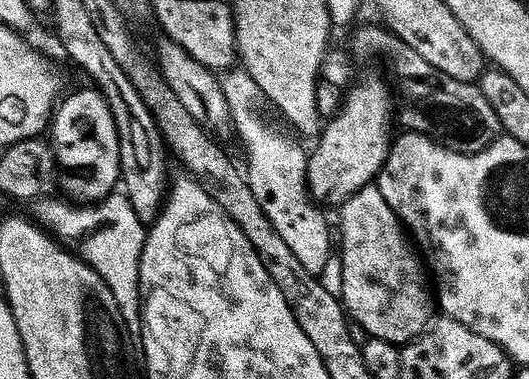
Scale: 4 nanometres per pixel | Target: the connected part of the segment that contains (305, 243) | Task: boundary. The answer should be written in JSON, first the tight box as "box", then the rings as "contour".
{"box":[220,66,332,277],"contour":[[[235,66],[223,71],[220,79],[224,98],[228,98],[233,131],[242,135],[242,144],[246,147],[246,160],[250,165],[245,165],[244,175],[252,186],[252,194],[256,194],[256,202],[264,206],[264,214],[268,214],[284,242],[288,242],[300,266],[304,266],[310,276],[321,277],[324,266],[328,266],[332,258],[330,224],[322,213],[325,211],[312,201],[306,187],[307,149],[302,149],[297,139],[289,140],[270,125],[266,117],[266,95],[260,86],[256,86],[256,78],[252,78],[245,68]]]}

